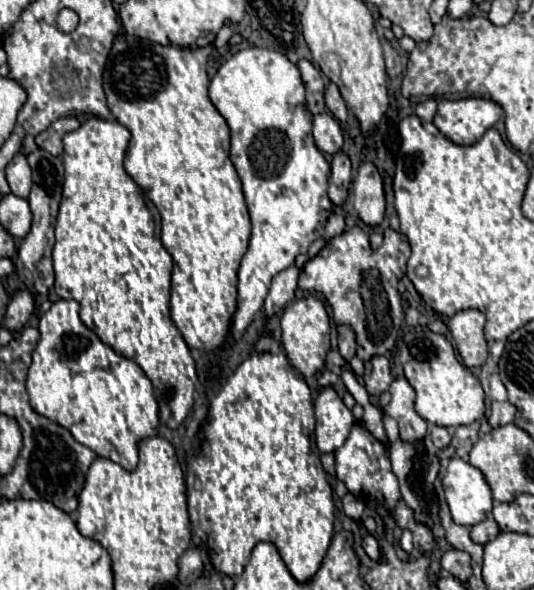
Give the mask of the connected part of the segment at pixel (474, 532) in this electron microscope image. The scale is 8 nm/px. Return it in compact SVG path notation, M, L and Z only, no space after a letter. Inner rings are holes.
M487 518L487 520L483 520L483 522L479 522L479 524L475 524L475 526L471 528L471 538L473 538L473 542L477 542L477 544L487 544L487 542L491 542L497 534L499 534L499 526L497 526L497 522L495 522L493 518Z

